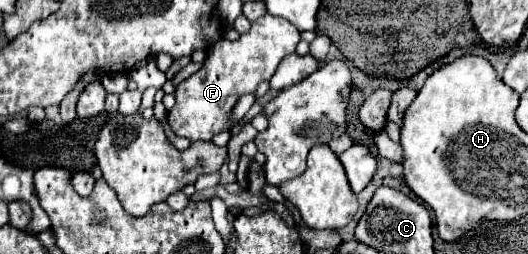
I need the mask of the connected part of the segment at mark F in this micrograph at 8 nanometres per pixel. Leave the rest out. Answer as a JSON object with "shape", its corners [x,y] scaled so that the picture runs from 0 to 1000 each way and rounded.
{"shape":[[[496,63],[477,110],[455,142],[455,157],[436,165],[420,150],[405,165],[394,197],[394,220],[383,244],[383,268],[367,283],[356,315],[333,339],[333,409],[318,441],[318,488],[333,535],[371,551],[402,551],[405,528],[428,512],[428,457],[443,425],[455,378],[481,370],[485,339],[496,315],[511,315],[542,213],[553,213],[568,165],[568,126],[549,102],[538,71]]]}

